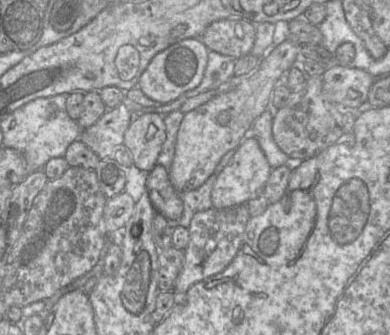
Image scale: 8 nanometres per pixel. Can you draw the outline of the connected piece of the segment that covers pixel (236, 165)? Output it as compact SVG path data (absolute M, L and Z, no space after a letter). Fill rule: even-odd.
M255 137L244 140L218 176L212 190L212 208L225 209L242 204L265 189L272 168Z

